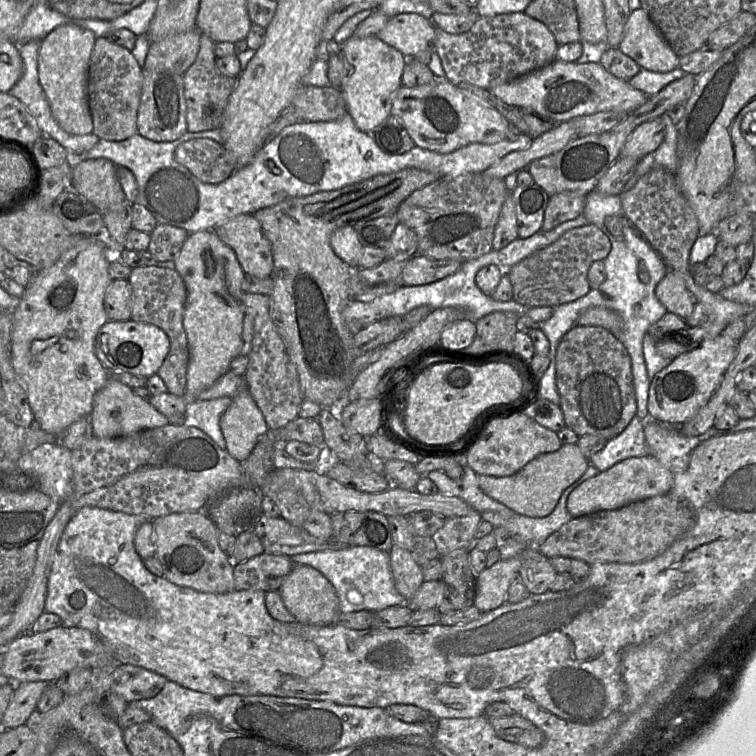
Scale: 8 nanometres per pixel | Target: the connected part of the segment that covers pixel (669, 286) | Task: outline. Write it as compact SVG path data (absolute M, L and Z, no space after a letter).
M669 271L656 288L659 301L685 321L692 315L697 302L686 286L685 279L678 272Z

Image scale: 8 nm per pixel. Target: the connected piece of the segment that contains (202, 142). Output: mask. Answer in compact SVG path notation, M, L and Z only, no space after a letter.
M194 138L178 145L175 159L185 166L200 181L218 184L233 173L221 143L209 138Z

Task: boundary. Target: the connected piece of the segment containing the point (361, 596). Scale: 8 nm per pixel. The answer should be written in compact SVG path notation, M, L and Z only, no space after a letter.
M369 546L347 547L289 556L295 566L310 566L321 572L335 588L342 613L360 610L377 612L391 606L406 604L395 587L389 552Z

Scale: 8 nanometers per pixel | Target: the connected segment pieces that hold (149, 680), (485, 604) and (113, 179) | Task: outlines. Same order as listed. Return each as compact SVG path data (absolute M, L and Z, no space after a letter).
M130 664L117 665L111 678L110 690L128 703L154 697L168 682L158 673Z
M519 555L500 560L477 575L474 606L486 613L507 602L511 583L519 576L521 559Z
M105 158L86 159L72 168L73 189L106 212L125 201L117 166Z

